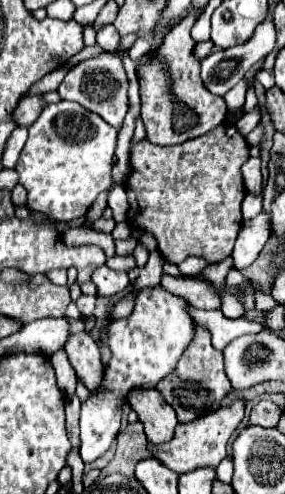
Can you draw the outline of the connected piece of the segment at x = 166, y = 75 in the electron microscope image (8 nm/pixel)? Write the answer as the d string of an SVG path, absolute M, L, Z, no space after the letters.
M185 16L163 39L160 56L143 58L139 66L139 94L141 118L147 128L147 140L157 146L175 146L185 140L197 138L225 122L227 106L221 96L205 90L199 78L199 60L193 56L195 40L191 38L191 26L197 16Z

